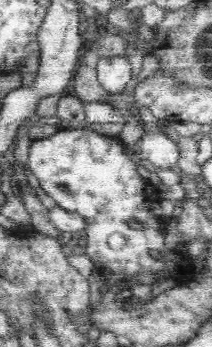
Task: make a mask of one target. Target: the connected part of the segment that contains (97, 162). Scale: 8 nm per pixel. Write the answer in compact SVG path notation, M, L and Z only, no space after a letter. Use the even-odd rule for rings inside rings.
M60 128L58 132L53 135L50 135L47 138L42 138L39 140L33 140L30 146L28 163L27 167L31 170L31 172L36 175L38 181L40 182L40 187L44 189L44 191L52 197L57 203L58 206L70 211L76 212L82 216L82 219L86 220L86 247L85 254L92 260L94 263L94 267L97 269L108 269L110 272L114 273L116 276L121 277L132 277L134 279L139 278L142 275L150 275L154 272L163 273L163 275L170 275L173 279L178 281L180 284L185 284L189 279L192 279L192 276L196 274L196 272L192 271L191 261L183 253L179 253L179 249L173 249L171 251L166 251L166 247L164 244L165 241L165 225L167 220L159 219L159 217L155 217L152 213L151 205L154 201L160 201L161 197L159 196L159 192L156 194L156 187L149 184L149 182L144 179L140 174L138 174L138 169L136 168L136 163L132 161L130 155L127 150L124 149L124 145L122 142L118 140L117 137L105 136L104 134L100 134L95 132L94 130L90 130L90 128L82 128L82 129L68 129L68 128ZM139 222L144 226L144 228L134 229L130 227L132 223ZM153 251L162 252L164 256L161 259L154 259Z

